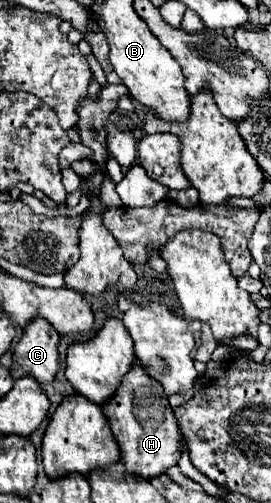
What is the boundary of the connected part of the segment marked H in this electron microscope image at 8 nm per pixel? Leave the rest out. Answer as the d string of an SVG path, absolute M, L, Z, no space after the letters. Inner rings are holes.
M134 364L134 368L122 380L112 400L102 404L102 412L120 446L122 464L130 474L150 480L178 464L182 456L182 434L172 414L172 406L168 404L164 390L158 388L158 384L154 384L154 380L150 380L150 376L138 368L138 364Z

